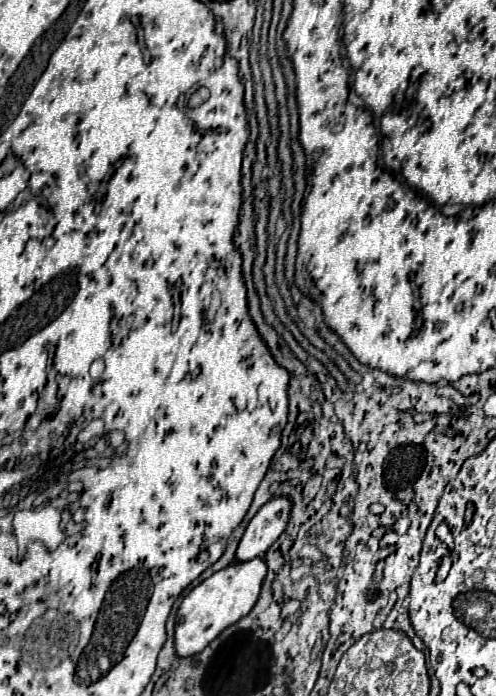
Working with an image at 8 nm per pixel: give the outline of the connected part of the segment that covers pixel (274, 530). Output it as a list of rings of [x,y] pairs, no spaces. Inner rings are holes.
[[[275,496],[265,502],[259,512],[251,518],[239,548],[237,560],[247,562],[255,556],[261,556],[269,550],[269,546],[283,534],[291,514],[291,498],[289,496]]]

